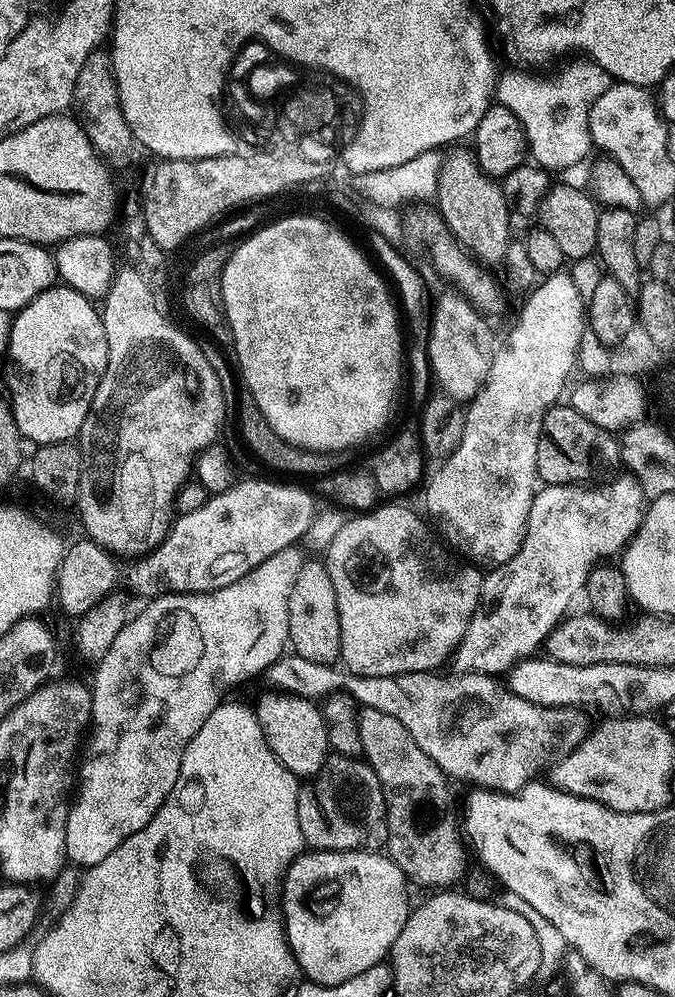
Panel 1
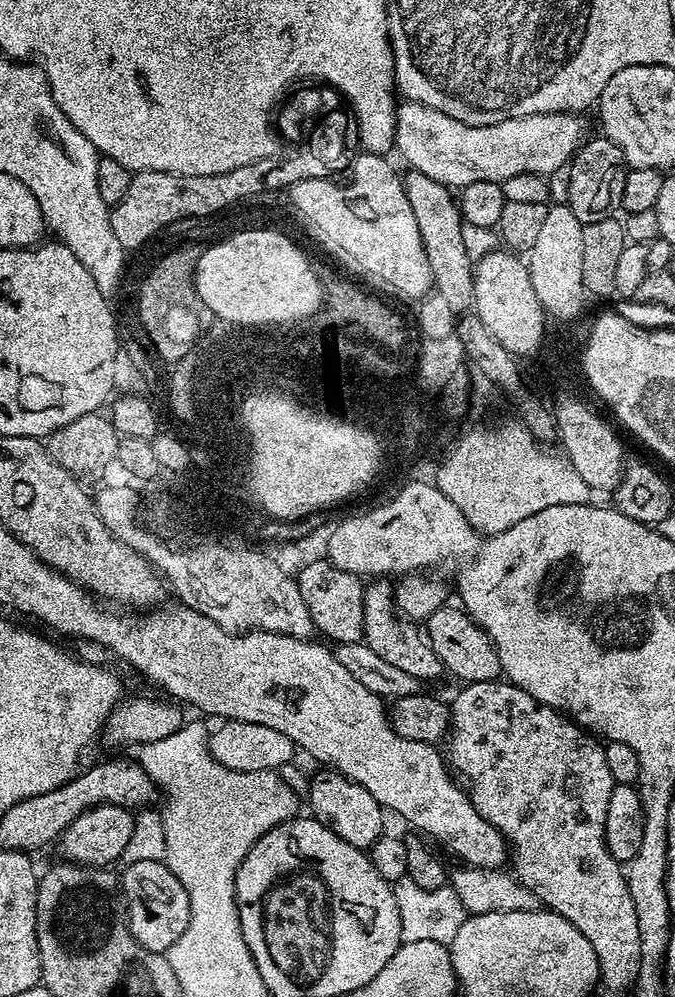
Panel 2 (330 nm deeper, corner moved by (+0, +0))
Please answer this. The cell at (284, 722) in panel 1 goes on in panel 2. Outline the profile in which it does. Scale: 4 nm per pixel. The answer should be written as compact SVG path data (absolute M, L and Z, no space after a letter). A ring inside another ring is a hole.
M335 770L321 772L324 773L314 777L312 785L308 788L311 815L334 834L338 834L338 838L350 842L350 846L361 850L371 849L372 843L385 835L385 809L380 807L380 803L374 798L374 794L370 794L370 790L358 786L358 782L354 782L349 776L343 776Z

